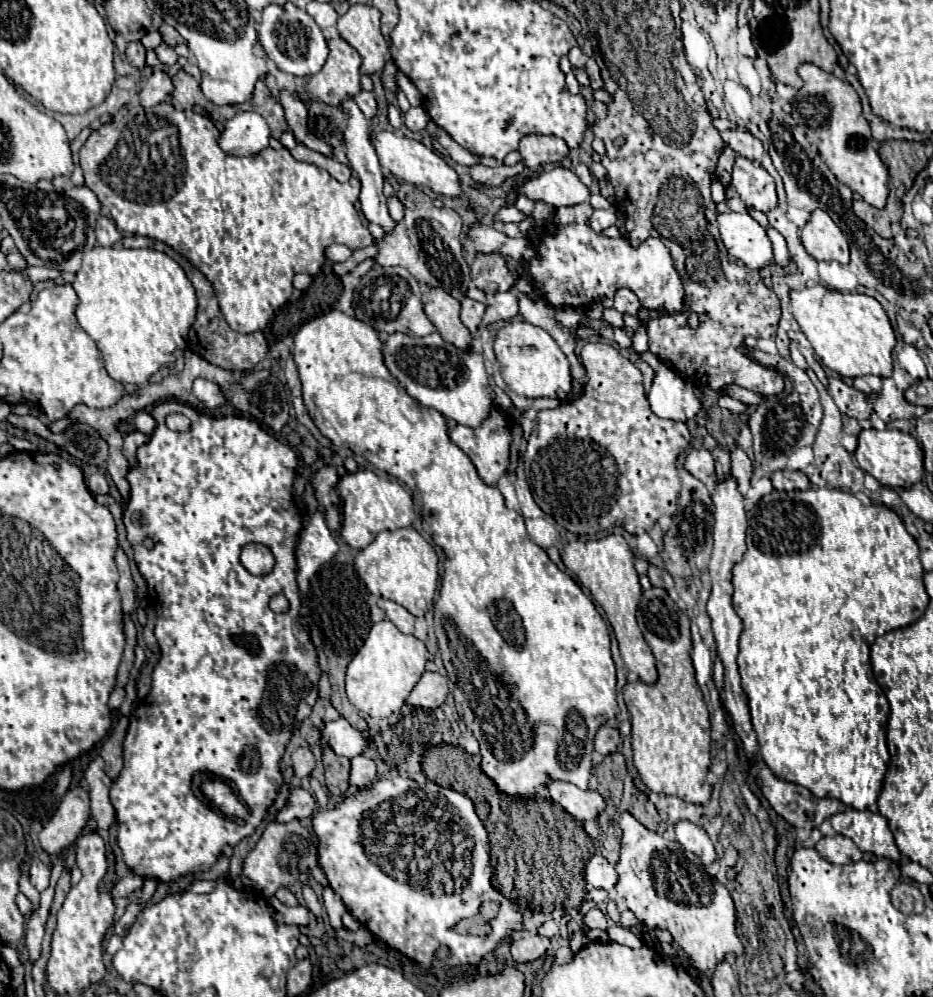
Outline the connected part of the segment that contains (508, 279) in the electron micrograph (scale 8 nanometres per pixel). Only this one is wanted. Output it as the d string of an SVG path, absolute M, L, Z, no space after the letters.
M477 254L471 266L473 284L485 294L507 292L517 278L505 270L505 260L501 254Z

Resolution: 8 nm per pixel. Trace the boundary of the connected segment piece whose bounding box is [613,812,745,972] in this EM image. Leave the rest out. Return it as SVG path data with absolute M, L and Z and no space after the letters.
M629 812L621 816L619 822L623 830L621 840L621 858L615 864L615 870L619 874L619 882L615 886L615 904L617 908L631 910L635 918L645 924L647 928L665 928L671 932L673 942L689 954L689 962L699 972L713 972L717 964L725 960L727 954L739 956L743 954L743 944L737 938L737 912L733 908L733 900L729 896L729 890L725 884L721 884L717 878L711 878L705 872L705 866L701 858L697 858L693 852L685 852L685 848L679 842L665 840L663 836L647 830L643 824L639 824Z

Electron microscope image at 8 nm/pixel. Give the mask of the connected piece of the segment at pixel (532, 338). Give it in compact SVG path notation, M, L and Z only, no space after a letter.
M507 322L495 338L495 356L501 364L505 384L525 398L565 398L571 390L569 362L557 342L539 326L529 322Z

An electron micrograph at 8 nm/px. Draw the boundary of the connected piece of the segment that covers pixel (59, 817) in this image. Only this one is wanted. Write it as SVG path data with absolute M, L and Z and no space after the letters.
M73 786L63 796L53 818L39 832L39 842L47 854L59 854L69 846L89 818L89 792L83 786Z

